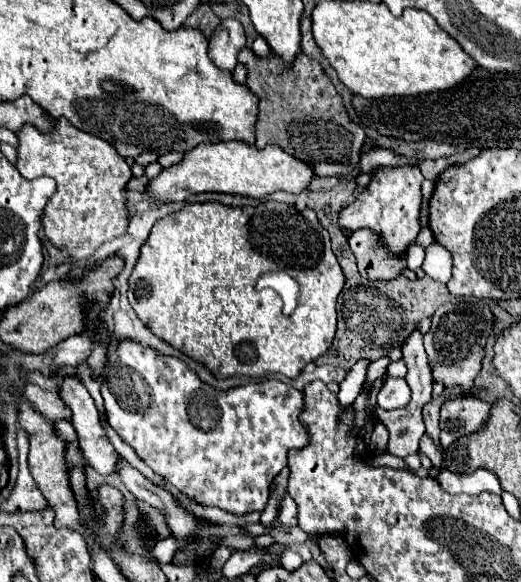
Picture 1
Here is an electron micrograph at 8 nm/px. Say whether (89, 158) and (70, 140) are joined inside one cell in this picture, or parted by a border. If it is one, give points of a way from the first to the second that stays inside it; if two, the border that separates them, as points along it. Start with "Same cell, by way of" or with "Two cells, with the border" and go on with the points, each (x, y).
Same cell, by way of (83, 146)

